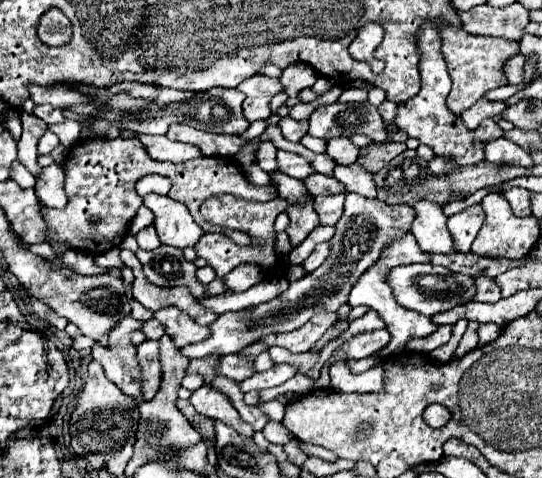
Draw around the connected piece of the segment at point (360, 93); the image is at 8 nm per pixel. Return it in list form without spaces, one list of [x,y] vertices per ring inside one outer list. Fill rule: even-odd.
[[[348,88],[342,92],[340,102],[354,102],[354,100],[366,100],[368,98],[368,90],[364,88]]]

